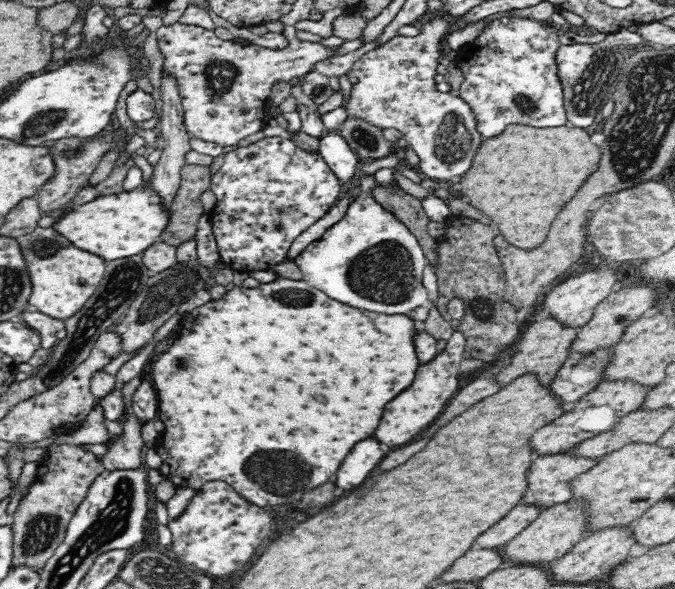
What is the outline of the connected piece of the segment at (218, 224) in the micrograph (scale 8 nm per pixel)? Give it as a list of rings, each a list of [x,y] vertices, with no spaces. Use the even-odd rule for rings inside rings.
[[[286,135],[265,137],[228,152],[220,170],[212,175],[210,188],[217,196],[216,206],[208,215],[220,251],[219,258],[225,266],[247,273],[268,270],[284,262],[295,239],[337,204],[344,189],[319,153],[301,150]]]

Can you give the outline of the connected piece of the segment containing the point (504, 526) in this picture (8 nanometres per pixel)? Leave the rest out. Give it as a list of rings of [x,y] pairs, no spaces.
[[[518,504],[498,524],[488,528],[482,536],[478,536],[476,546],[480,549],[499,549],[520,534],[528,524],[536,520],[542,510],[534,505]]]

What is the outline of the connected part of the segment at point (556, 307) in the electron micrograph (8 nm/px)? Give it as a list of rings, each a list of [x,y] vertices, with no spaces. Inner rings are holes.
[[[603,265],[593,271],[582,272],[579,276],[570,276],[546,294],[539,311],[562,323],[562,327],[579,328],[592,318],[592,312],[594,312],[597,304],[612,294],[612,288],[616,282],[616,272],[611,267]]]

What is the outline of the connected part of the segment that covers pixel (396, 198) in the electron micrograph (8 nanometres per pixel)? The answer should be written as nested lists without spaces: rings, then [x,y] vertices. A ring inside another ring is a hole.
[[[394,178],[388,187],[376,183],[371,190],[371,196],[378,201],[378,204],[393,212],[394,216],[397,216],[398,220],[401,220],[414,233],[424,256],[434,266],[438,256],[437,239],[428,235],[426,231],[429,218],[424,212],[420,200],[404,192]]]

